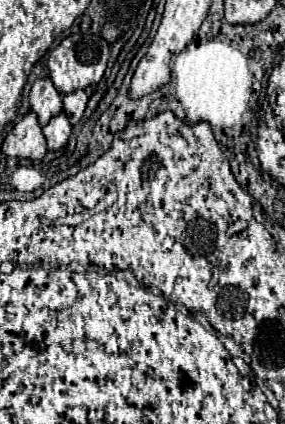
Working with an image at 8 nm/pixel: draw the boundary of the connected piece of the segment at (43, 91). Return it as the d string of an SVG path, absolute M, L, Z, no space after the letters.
M38 79L32 89L30 89L30 105L32 111L38 115L38 123L44 127L54 115L62 113L62 97L56 91L56 87L52 85L52 81L46 79Z

